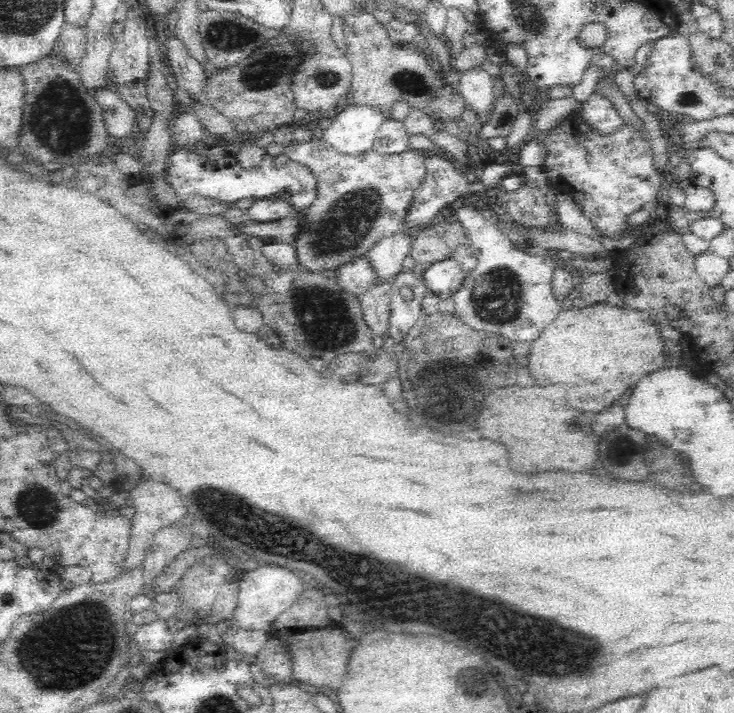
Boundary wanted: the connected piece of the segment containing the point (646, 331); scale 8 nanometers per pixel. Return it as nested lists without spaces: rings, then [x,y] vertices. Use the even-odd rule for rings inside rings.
[[[604,303],[586,306],[586,308],[574,308],[578,310],[562,309],[557,314],[558,318],[547,324],[540,332],[540,336],[529,342],[530,364],[528,364],[528,370],[534,376],[538,386],[568,384],[570,408],[578,408],[582,412],[600,412],[602,408],[616,402],[626,388],[634,386],[648,372],[668,364],[676,366],[676,360],[666,356],[660,344],[660,334],[656,332],[656,326],[646,312],[628,307],[608,306]]]

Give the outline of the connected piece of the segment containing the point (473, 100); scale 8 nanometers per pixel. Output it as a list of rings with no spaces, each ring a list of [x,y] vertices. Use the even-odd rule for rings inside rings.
[[[482,65],[460,71],[459,88],[467,102],[473,106],[474,114],[491,114],[495,106],[493,74]]]

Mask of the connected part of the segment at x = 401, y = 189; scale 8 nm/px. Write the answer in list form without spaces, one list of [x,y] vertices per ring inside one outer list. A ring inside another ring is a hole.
[[[320,137],[310,138],[306,142],[293,141],[284,146],[284,153],[290,160],[307,166],[319,178],[316,200],[297,213],[302,221],[306,219],[306,224],[294,244],[297,262],[316,272],[336,270],[349,260],[366,255],[380,240],[392,236],[396,231],[404,230],[403,216],[427,172],[425,154],[421,152],[409,150],[400,154],[382,154],[371,149],[362,156],[348,156],[336,151]]]

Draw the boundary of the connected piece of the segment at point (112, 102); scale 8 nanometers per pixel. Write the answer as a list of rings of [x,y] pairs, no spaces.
[[[110,85],[94,92],[95,100],[103,113],[107,133],[116,138],[130,137],[136,126],[136,112],[120,97]]]

